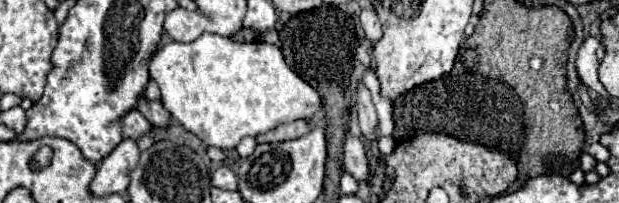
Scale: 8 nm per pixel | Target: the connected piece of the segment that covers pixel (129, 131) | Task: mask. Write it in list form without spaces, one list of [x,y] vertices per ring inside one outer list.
[[[129,110],[125,116],[121,116],[121,132],[125,138],[141,138],[151,124],[145,120],[145,116],[139,110]]]

